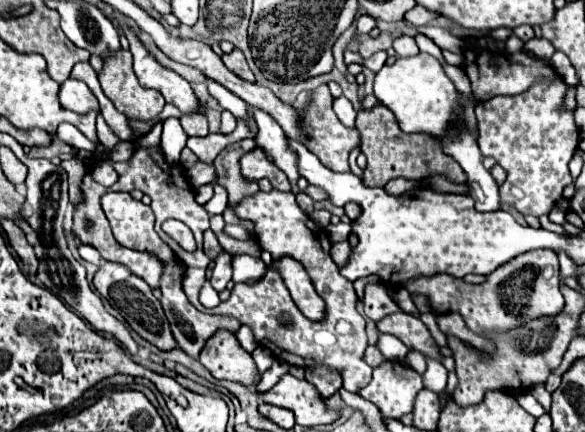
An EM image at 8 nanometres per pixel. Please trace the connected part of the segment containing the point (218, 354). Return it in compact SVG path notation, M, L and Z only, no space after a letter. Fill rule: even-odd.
M216 330L200 352L200 362L218 380L232 380L244 386L260 382L260 374L252 356L240 346L236 336L228 330Z

